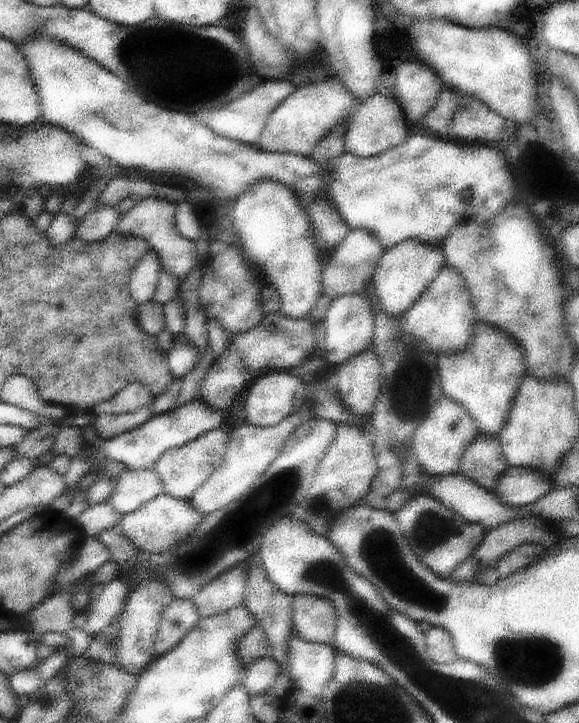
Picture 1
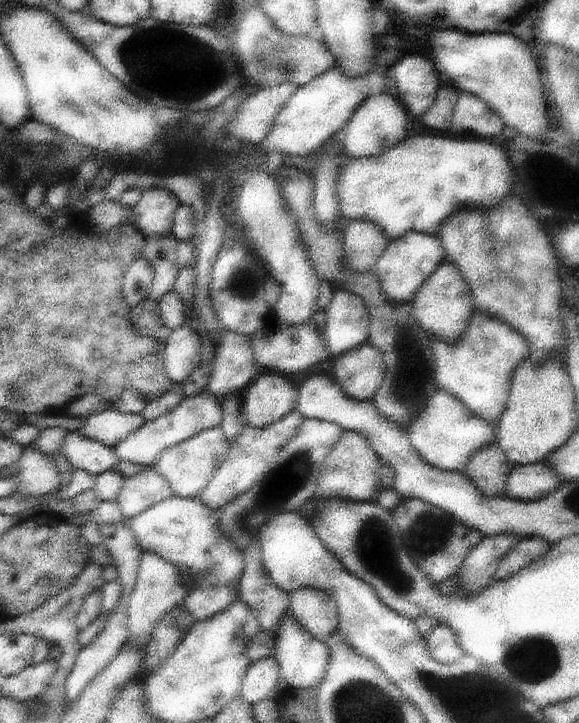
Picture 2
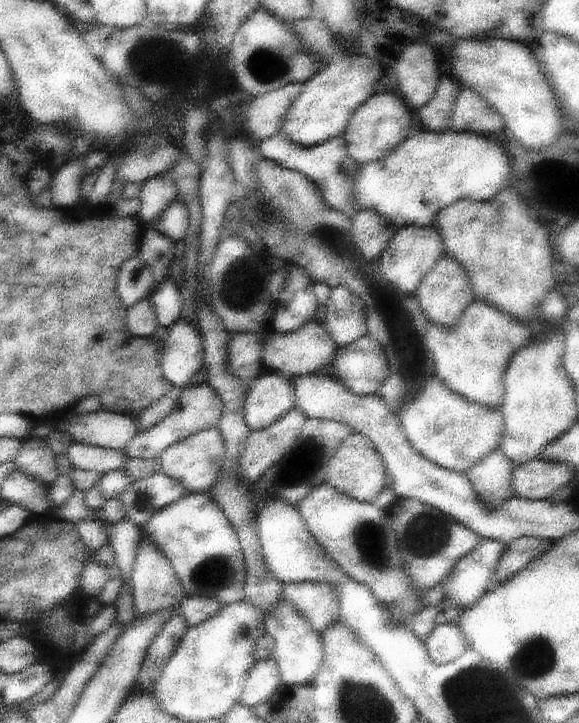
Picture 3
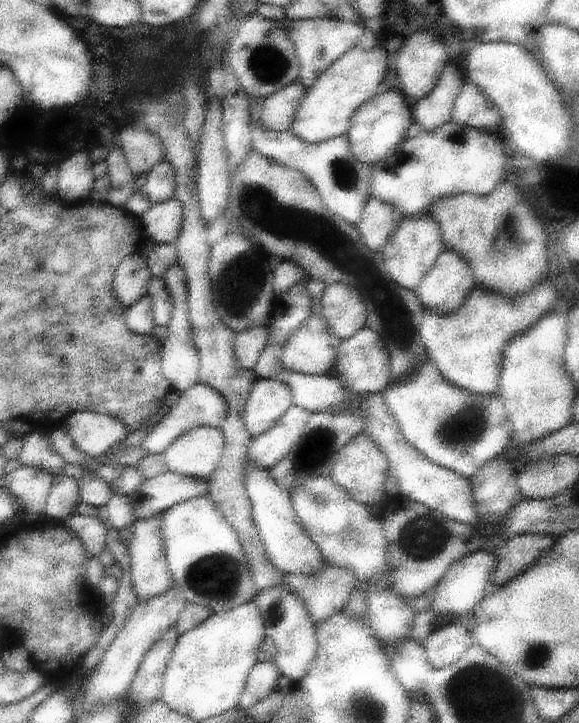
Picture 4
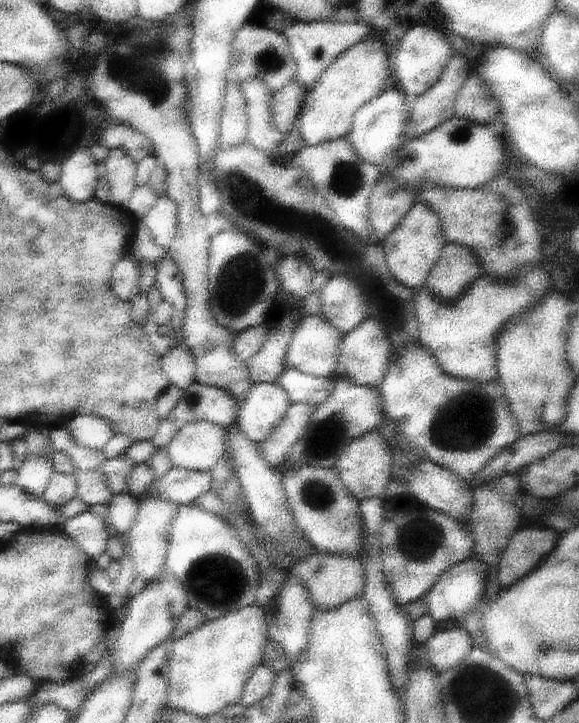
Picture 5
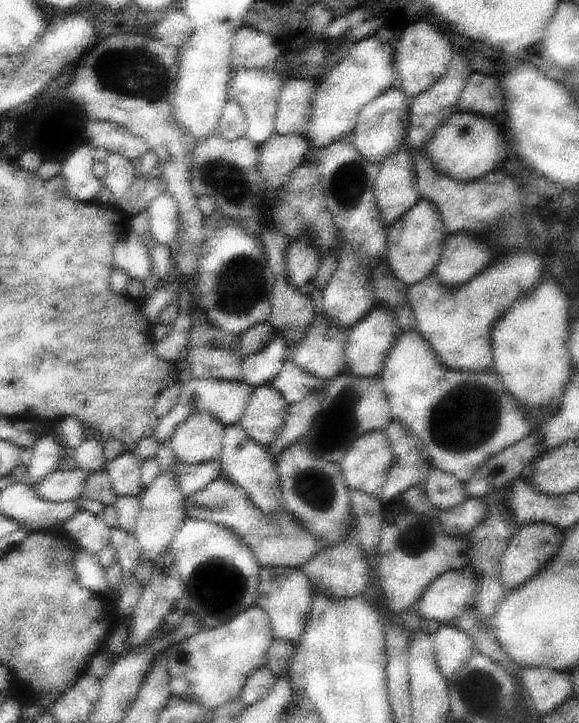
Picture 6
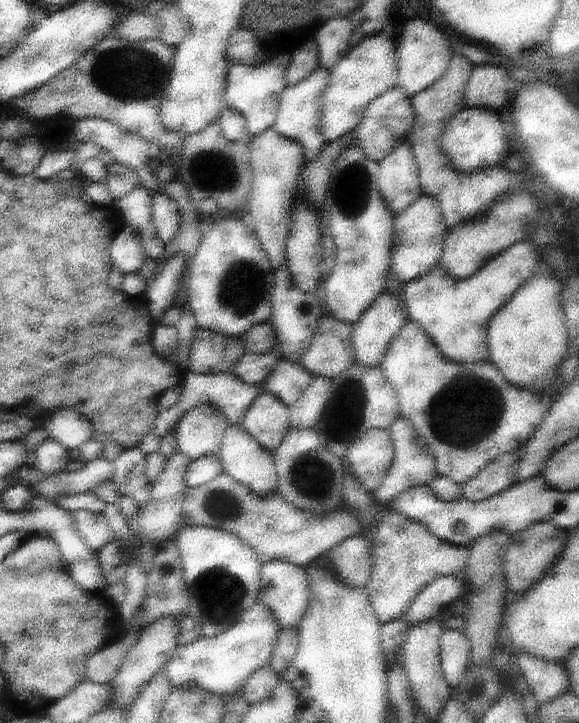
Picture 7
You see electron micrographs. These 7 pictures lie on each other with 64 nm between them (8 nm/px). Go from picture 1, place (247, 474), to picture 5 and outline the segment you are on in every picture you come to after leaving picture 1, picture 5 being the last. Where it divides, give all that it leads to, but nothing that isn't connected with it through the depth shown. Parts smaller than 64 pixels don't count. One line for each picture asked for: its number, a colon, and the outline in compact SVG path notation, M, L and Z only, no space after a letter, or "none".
2: M297 408L295 412L291 412L289 416L285 416L283 420L275 422L269 428L251 428L247 424L245 430L231 442L227 460L215 472L215 478L211 480L211 484L199 494L199 500L203 500L213 510L221 512L221 506L225 506L227 502L235 500L237 496L243 496L247 490L257 486L257 482L265 476L267 468L271 468L279 460L279 456L287 448L287 444L299 434L303 422L305 422L305 414Z
3: M293 408L271 428L249 432L245 452L239 460L239 476L247 486L255 486L269 468L279 464L279 460L299 442L307 420L309 418L299 408Z
4: M293 406L291 412L287 412L287 416L283 416L283 420L279 420L271 432L251 440L249 462L265 470L275 468L303 440L311 416L313 414L305 408Z
5: M291 404L291 408L287 410L287 416L283 418L283 424L275 428L271 438L259 442L261 454L271 466L281 468L289 452L293 450L293 446L305 440L315 410L317 408L311 404Z

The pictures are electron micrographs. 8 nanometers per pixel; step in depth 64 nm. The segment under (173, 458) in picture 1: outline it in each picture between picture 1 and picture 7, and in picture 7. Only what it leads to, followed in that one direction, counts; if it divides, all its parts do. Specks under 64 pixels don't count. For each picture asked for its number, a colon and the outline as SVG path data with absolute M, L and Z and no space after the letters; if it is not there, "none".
2: M217 426L213 430L207 430L207 432L201 432L193 438L189 438L187 442L177 444L175 448L165 450L163 456L159 458L159 462L155 464L155 468L165 476L165 480L169 480L177 498L199 498L199 494L215 478L215 472L227 460L229 448L231 448L231 442L225 436L225 430L221 426Z
3: M203 430L203 432L197 432L177 444L173 444L171 448L167 448L163 452L161 474L179 482L187 490L187 496L209 494L215 480L219 480L219 472L223 472L225 454L227 454L227 442L225 442L221 430Z
4: M197 426L167 448L165 462L169 472L211 482L211 476L223 464L225 448L227 438L223 430Z
5: M195 420L171 440L167 454L175 468L213 472L227 456L227 430L207 420Z
6: M197 412L179 426L169 444L181 466L197 466L221 460L225 436L227 426L223 422L207 412Z
7: M215 406L193 408L177 428L177 452L187 454L193 462L207 454L219 454L223 448L223 434L231 426L223 410Z

